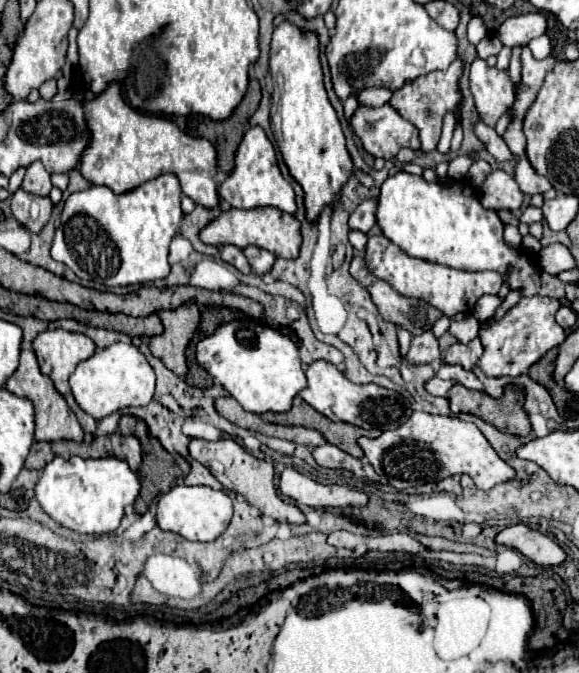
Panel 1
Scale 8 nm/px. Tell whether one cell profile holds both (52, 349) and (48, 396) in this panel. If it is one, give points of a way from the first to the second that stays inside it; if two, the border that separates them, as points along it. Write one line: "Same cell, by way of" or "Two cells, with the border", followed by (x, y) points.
Two cells, with the border (31, 348), (37, 357), (41, 372), (51, 378), (59, 394), (65, 398), (67, 406), (75, 413), (86, 438)

